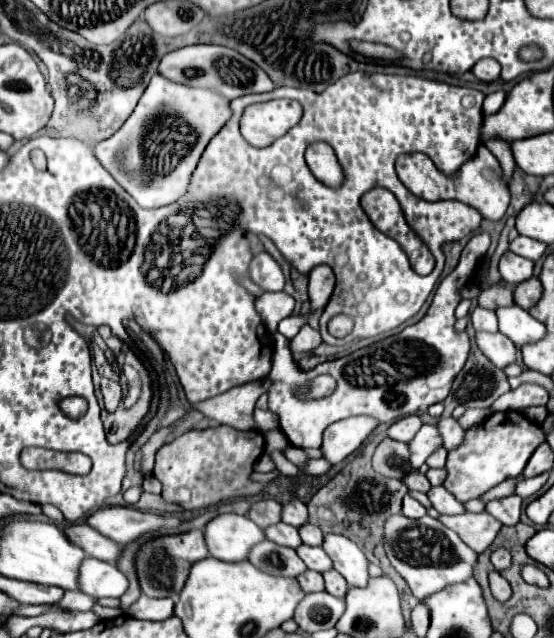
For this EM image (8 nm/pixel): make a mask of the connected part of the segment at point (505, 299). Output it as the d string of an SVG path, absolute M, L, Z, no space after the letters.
M502 281L494 283L494 285L488 285L478 295L478 305L484 307L484 309L492 309L492 311L496 311L496 307L508 307L512 303L514 303L512 289L506 287Z

